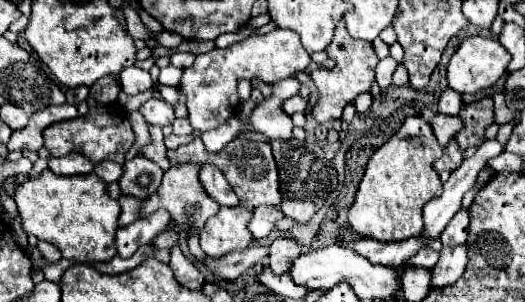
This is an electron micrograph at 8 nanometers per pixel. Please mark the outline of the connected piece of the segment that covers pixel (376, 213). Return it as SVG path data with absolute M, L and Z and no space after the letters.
M420 115L406 117L402 127L380 149L376 149L376 153L370 157L370 161L366 165L366 173L364 173L360 187L358 187L358 193L356 193L356 201L348 211L350 227L360 237L370 237L370 239L378 239L378 241L402 241L406 237L420 235L422 225L424 225L422 207L430 199L434 199L442 193L442 181L434 169L434 161L438 157L442 157L442 153L444 153L444 147L434 137L430 123L424 121Z

